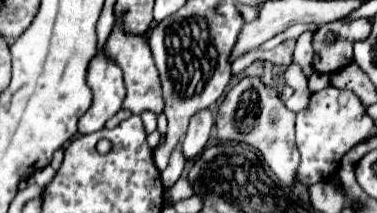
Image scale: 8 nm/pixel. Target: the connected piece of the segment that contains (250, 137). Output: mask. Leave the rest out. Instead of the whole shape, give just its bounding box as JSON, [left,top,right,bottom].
[216,76,298,184]

